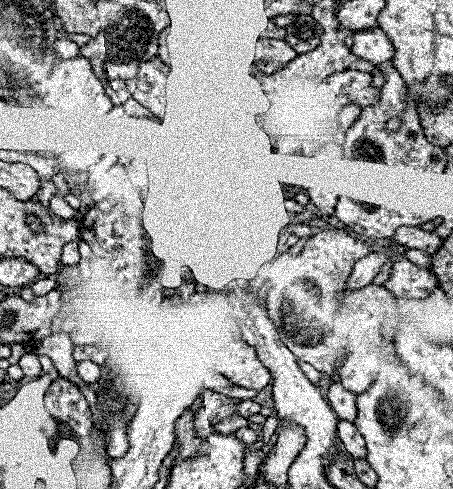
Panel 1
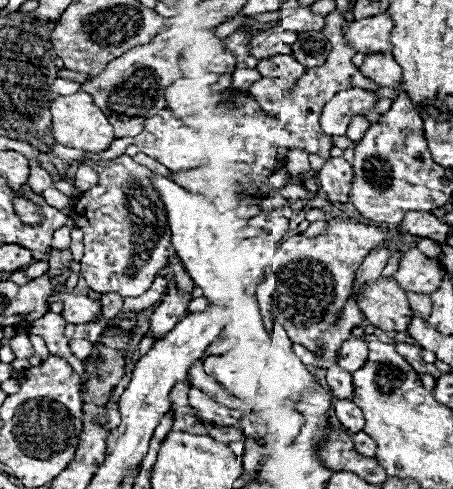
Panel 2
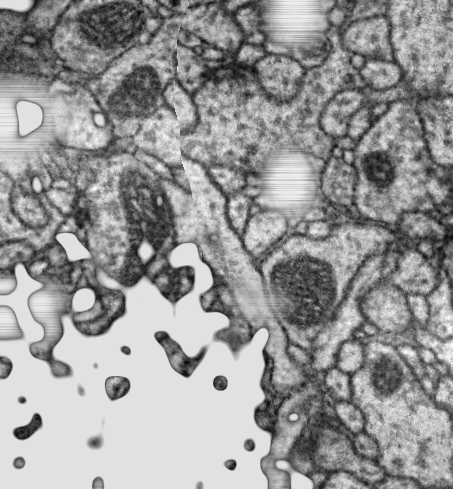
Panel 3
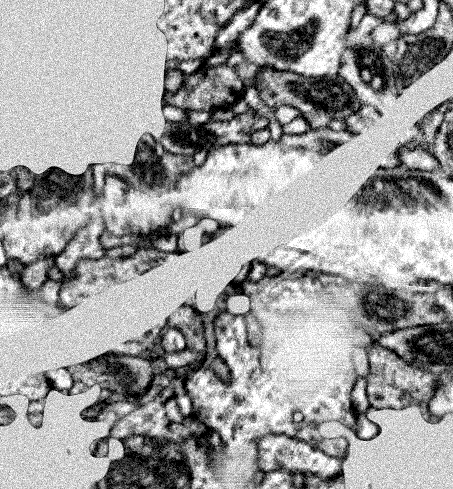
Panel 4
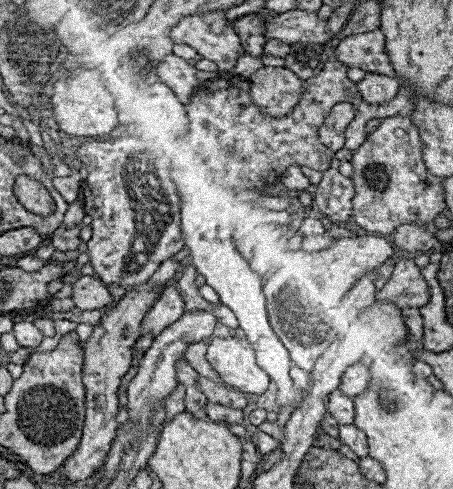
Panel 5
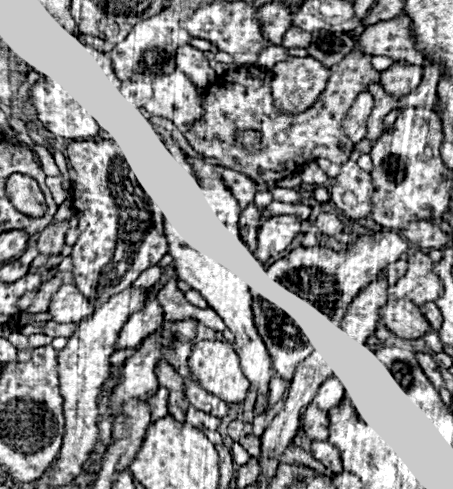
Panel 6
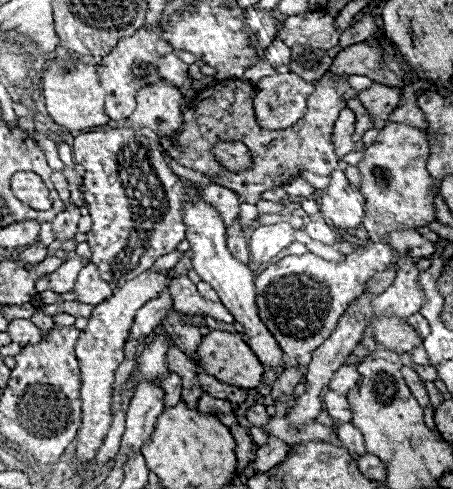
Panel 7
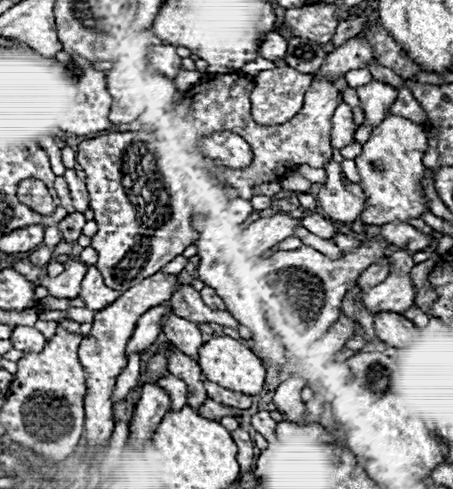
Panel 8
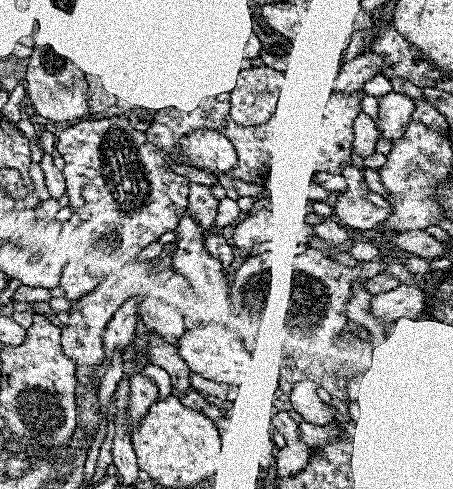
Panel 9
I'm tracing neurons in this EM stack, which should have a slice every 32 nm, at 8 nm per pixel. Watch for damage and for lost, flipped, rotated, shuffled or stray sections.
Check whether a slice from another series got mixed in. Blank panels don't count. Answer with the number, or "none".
4

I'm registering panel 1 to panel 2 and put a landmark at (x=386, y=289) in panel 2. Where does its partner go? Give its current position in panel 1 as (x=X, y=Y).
(x=375, y=299)

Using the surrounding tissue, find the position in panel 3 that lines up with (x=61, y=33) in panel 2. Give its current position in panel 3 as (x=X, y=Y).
(x=61, y=32)

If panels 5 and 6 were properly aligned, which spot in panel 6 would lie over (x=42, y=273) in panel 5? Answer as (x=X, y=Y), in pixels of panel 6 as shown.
(x=18, y=285)

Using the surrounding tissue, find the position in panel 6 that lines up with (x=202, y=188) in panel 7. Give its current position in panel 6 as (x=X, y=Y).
(x=219, y=173)

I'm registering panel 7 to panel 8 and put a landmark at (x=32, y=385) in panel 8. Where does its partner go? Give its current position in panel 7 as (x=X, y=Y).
(x=28, y=379)

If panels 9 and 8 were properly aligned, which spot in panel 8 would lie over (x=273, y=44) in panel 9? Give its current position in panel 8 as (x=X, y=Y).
(x=298, y=46)

